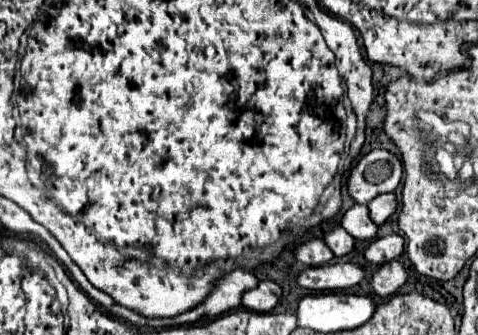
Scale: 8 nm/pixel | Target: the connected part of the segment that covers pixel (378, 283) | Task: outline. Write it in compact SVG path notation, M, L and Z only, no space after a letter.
M393 260L393 262L383 264L373 274L371 286L373 286L373 290L379 296L393 296L393 294L397 294L405 286L405 282L407 282L407 270L405 270L405 266L399 260Z

